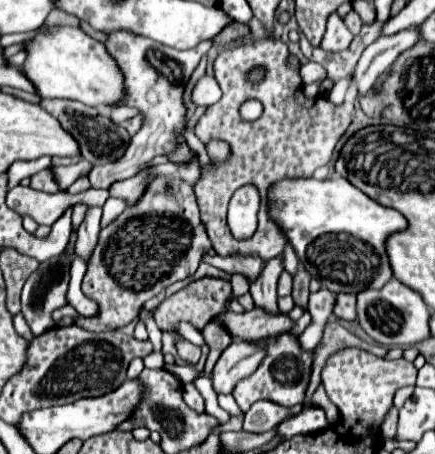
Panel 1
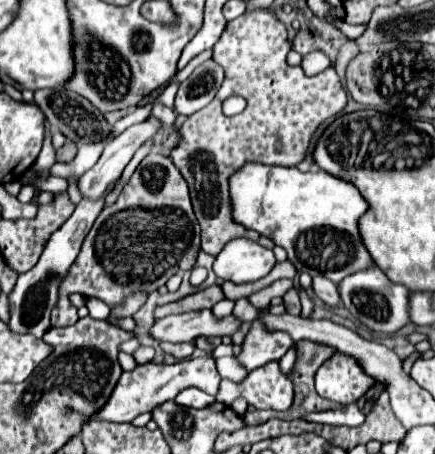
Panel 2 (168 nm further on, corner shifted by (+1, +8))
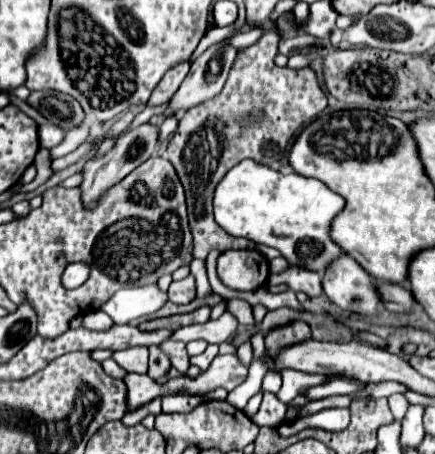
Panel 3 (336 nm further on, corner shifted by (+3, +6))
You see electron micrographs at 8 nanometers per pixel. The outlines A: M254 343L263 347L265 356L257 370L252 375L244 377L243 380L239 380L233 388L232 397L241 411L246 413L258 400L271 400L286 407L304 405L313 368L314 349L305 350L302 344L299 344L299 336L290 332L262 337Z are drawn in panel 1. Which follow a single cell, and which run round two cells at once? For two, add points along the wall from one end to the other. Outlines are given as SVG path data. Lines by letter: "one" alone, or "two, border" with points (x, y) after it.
A: one

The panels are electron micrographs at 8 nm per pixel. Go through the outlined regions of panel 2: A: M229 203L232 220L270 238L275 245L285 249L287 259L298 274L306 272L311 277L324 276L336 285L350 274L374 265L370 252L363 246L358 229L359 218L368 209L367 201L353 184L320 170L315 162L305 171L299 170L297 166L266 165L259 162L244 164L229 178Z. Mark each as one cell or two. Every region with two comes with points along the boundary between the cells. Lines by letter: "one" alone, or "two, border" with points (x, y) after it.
A: one

